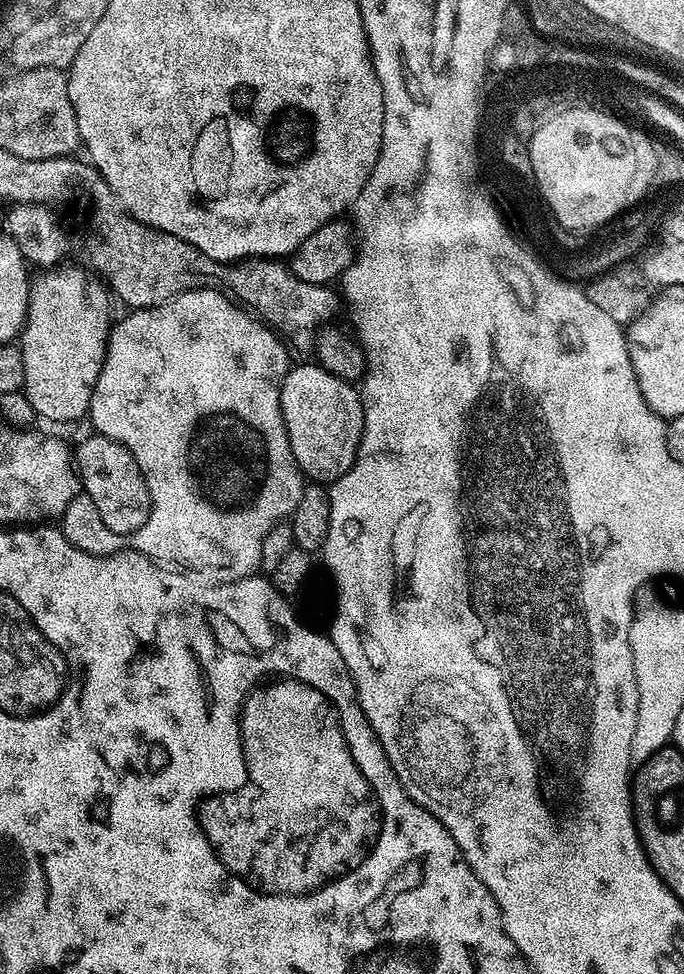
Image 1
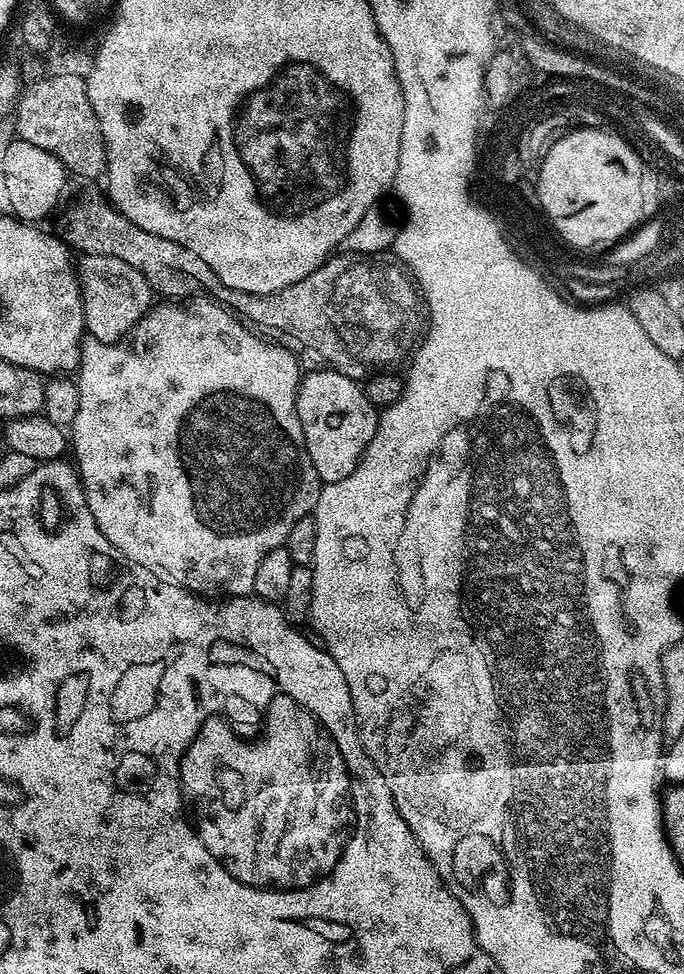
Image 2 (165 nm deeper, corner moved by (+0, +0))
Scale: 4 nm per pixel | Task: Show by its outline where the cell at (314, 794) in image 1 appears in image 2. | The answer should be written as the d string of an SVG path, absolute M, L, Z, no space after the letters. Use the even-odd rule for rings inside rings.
M284 687L274 690L274 694L270 694L264 702L264 706L258 706L258 722L256 722L256 728L252 734L244 734L238 730L238 738L236 738L236 732L234 732L234 720L228 716L228 710L226 707L221 706L220 708L214 710L214 714L202 714L202 718L199 719L196 730L188 736L188 741L183 747L179 749L178 758L175 760L175 768L180 772L180 778L176 782L176 788L180 788L178 792L178 802L184 802L184 806L180 808L180 820L184 820L184 826L189 827L189 831L192 837L195 838L196 844L200 844L203 848L203 852L207 853L211 857L212 862L216 860L219 865L219 870L226 870L242 888L250 888L252 892L257 892L263 894L263 896L294 896L298 890L302 893L311 893L315 888L320 886L326 886L325 880L329 879L331 875L335 873L335 870L341 868L343 864L343 858L347 855L348 847L350 847L352 840L356 840L359 836L358 829L360 829L361 819L362 819L362 808L358 806L358 797L354 794L354 777L352 777L352 767L348 764L348 756L344 756L344 748L340 748L340 740L336 740L336 732L332 732L332 728L328 728L328 724L324 721L320 721L319 718L312 713L311 709L306 709L302 706L301 701L296 701L291 690L285 690Z

